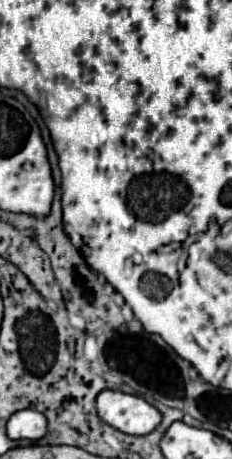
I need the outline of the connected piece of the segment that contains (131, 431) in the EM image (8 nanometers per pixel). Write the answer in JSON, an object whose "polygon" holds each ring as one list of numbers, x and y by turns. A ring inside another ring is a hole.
{"polygon":[[111,389,97,395,97,413,105,423,127,435,147,435,161,423,161,413,145,399]]}

